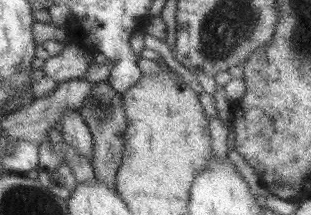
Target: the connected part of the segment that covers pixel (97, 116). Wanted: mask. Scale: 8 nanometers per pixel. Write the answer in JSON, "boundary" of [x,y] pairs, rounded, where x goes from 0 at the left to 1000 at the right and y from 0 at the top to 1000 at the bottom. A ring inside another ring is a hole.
{"boundary":[[[325,381],[299,409],[296,451],[267,484],[254,521],[267,540],[270,567],[286,586],[302,647],[296,767],[309,833],[347,851],[357,879],[373,879],[376,800],[399,726],[395,679],[402,679],[412,586],[399,451],[370,423],[350,381]]]}

